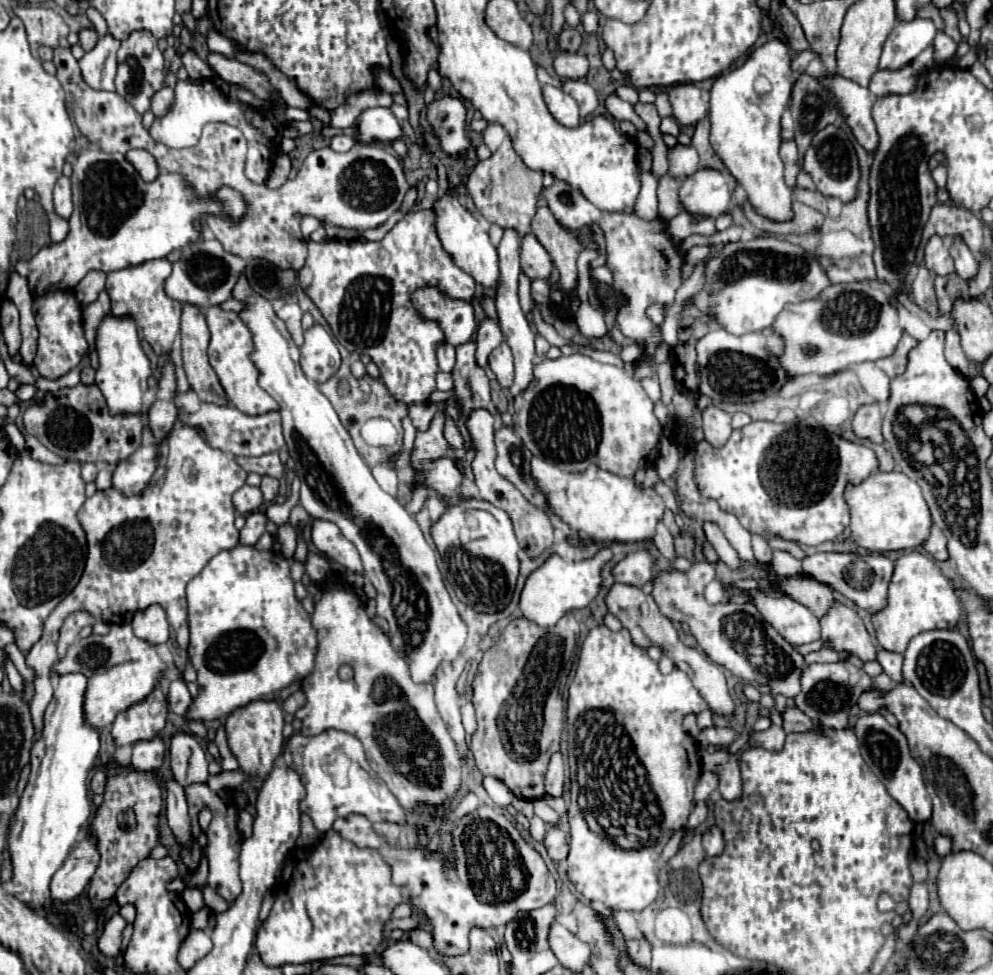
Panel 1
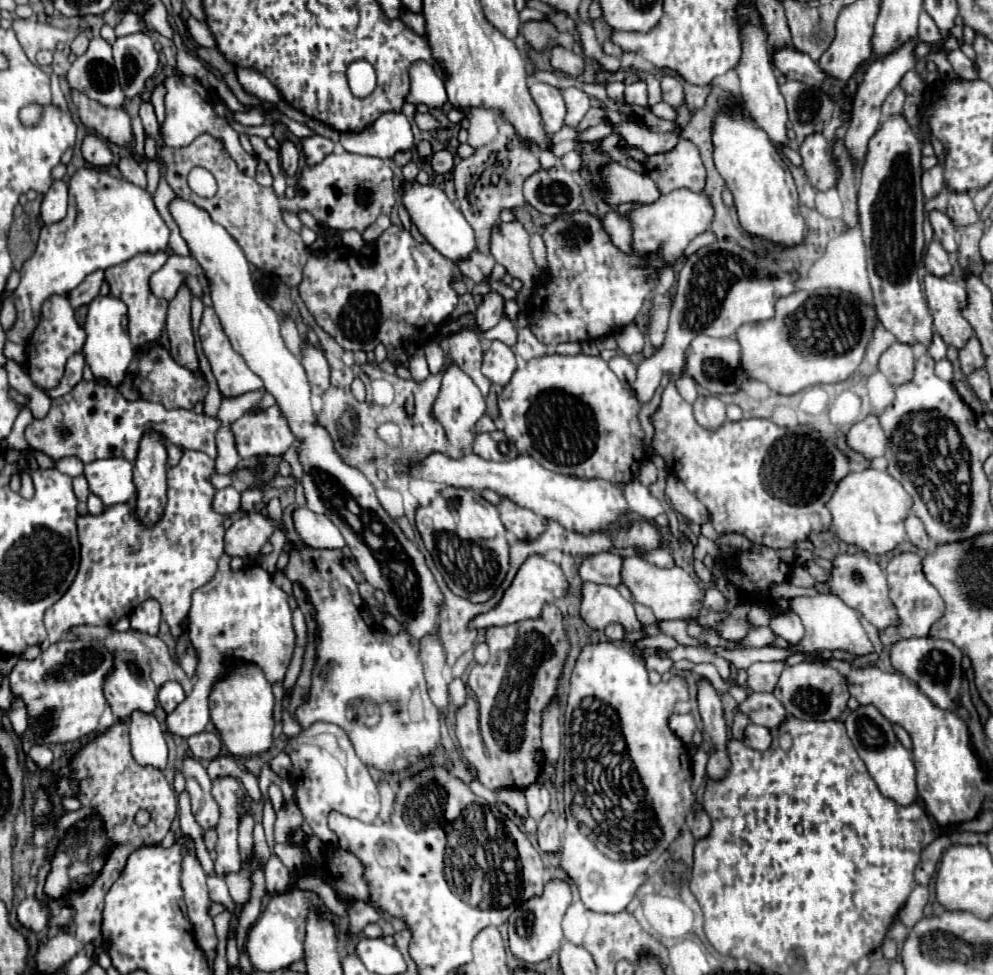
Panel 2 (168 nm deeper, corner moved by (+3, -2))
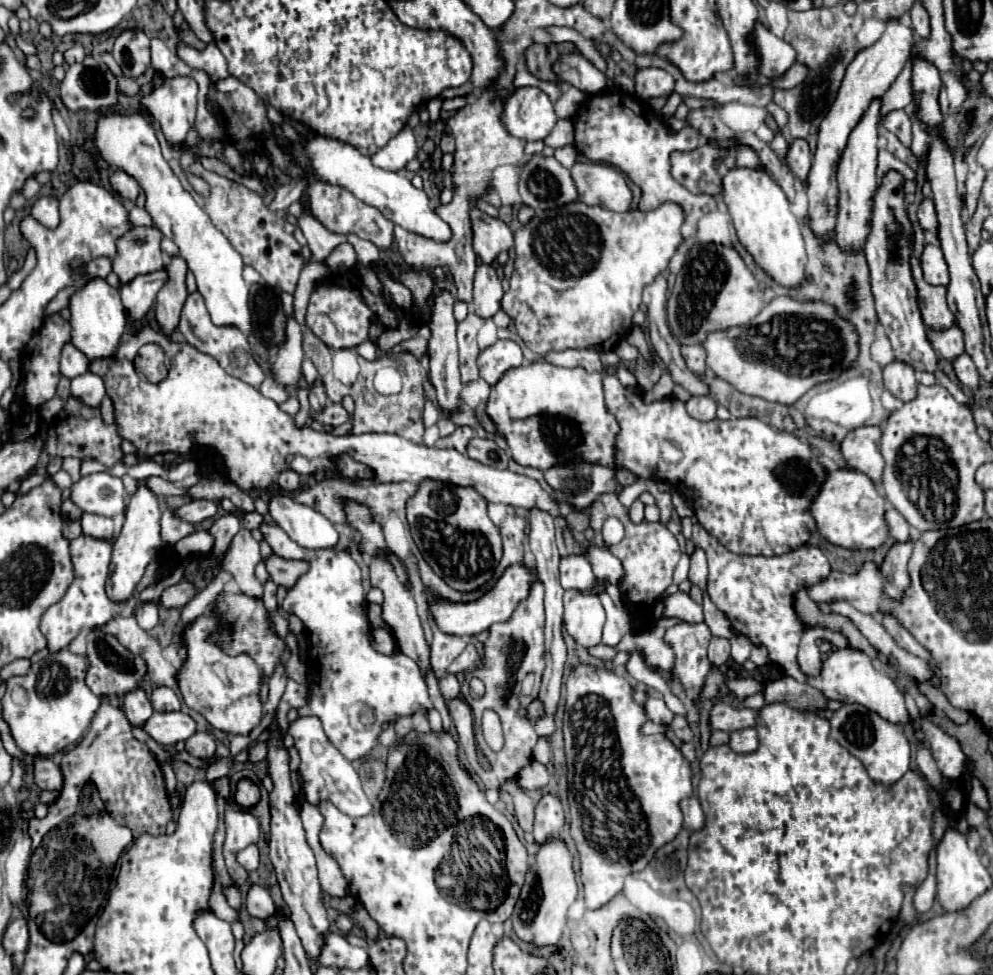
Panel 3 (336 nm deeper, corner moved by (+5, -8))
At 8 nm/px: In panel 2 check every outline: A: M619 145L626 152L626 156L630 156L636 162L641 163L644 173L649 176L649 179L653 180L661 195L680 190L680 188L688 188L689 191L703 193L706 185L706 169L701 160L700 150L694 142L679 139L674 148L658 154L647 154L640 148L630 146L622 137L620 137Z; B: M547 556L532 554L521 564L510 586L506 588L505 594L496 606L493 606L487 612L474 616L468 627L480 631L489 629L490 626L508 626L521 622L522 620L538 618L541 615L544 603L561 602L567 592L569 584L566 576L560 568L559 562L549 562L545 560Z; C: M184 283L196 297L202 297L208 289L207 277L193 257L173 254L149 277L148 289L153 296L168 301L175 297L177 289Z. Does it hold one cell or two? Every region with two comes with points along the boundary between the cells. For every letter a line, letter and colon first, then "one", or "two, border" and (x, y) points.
A: one
B: one
C: one

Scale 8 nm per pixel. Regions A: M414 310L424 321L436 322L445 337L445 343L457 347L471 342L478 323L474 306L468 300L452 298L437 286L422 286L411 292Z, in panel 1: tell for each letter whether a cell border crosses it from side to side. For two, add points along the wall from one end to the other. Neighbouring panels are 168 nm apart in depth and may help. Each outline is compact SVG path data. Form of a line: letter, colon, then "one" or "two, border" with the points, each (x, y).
A: one

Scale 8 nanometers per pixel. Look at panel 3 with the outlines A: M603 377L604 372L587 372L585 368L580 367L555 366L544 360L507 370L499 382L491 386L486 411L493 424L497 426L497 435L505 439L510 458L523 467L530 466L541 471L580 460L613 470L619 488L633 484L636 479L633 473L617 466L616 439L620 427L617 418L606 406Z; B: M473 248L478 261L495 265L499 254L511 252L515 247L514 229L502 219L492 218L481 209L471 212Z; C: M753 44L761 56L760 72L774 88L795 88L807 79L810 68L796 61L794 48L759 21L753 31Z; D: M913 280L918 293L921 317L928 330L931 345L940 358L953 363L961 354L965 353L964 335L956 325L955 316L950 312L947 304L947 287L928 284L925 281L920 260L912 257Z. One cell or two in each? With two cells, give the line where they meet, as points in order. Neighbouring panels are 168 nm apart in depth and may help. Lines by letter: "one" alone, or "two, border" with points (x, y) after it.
A: one
B: one
C: two, border (796, 61), (779, 77), (770, 81)
D: two, border (956, 325), (938, 331), (930, 330)

